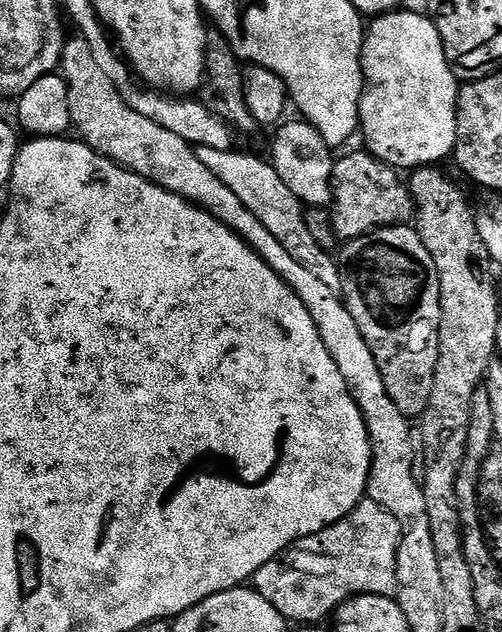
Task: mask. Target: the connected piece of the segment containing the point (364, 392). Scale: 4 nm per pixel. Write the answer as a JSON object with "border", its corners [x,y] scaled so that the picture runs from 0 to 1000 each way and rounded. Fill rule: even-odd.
{"border":[[[153,52],[131,60],[118,106],[129,120],[129,131],[137,138],[137,171],[145,187],[143,199],[149,207],[153,201],[155,210],[151,209],[151,212],[183,239],[193,239],[201,245],[215,248],[225,258],[251,264],[255,271],[269,272],[277,280],[295,283],[311,296],[323,296],[323,299],[339,302],[345,309],[361,309],[378,321],[398,328],[400,332],[428,342],[444,358],[458,359],[542,426],[554,443],[584,462],[584,472],[594,473],[602,486],[612,489],[616,509],[625,511],[631,517],[631,533],[643,540],[647,560],[661,565],[667,585],[677,590],[683,603],[691,603],[695,619],[711,636],[711,646],[717,647],[719,658],[727,661],[735,703],[743,706],[743,728],[735,744],[735,769],[731,772],[733,788],[751,796],[771,812],[779,812],[779,818],[787,818],[787,824],[795,824],[799,832],[799,854],[791,864],[791,926],[795,934],[787,946],[799,964],[835,964],[839,970],[851,967],[847,954],[843,954],[843,932],[851,935],[863,926],[871,926],[875,932],[875,926],[882,926],[882,910],[875,907],[875,884],[867,881],[867,856],[859,856],[859,824],[851,818],[847,772],[835,756],[833,741],[831,745],[823,741],[827,688],[825,684],[823,688],[815,684],[817,665],[795,653],[795,647],[787,647],[787,634],[779,634],[779,628],[771,622],[771,609],[763,609],[755,578],[747,571],[723,527],[715,527],[715,514],[707,514],[707,505],[699,502],[699,495],[687,487],[681,468],[673,462],[651,457],[651,451],[643,451],[643,445],[635,445],[635,438],[627,438],[627,432],[620,432],[620,426],[612,426],[612,419],[598,416],[584,405],[582,397],[574,397],[562,388],[556,375],[548,375],[544,369],[534,367],[532,359],[484,324],[484,318],[476,318],[476,312],[468,312],[468,305],[460,305],[460,299],[452,299],[452,293],[444,293],[444,286],[436,286],[396,255],[390,237],[375,223],[363,220],[351,210],[341,210],[325,198],[313,198],[307,191],[295,190],[293,185],[269,179],[253,166],[253,160],[241,152],[237,141],[203,114],[201,106],[195,106],[195,100],[187,98],[181,76],[177,76],[163,55]]]}

